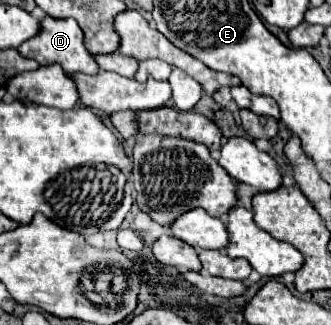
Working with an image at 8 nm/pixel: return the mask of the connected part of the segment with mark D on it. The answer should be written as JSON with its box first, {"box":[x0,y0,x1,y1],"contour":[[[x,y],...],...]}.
{"box":[17,16,99,74],"contour":[[[45,16],[41,20],[41,30],[37,32],[37,36],[25,40],[17,50],[27,58],[35,58],[39,64],[59,62],[67,74],[73,74],[73,72],[97,74],[99,72],[99,66],[93,54],[89,54],[83,44],[83,32],[75,20],[55,20],[51,16]]]}

